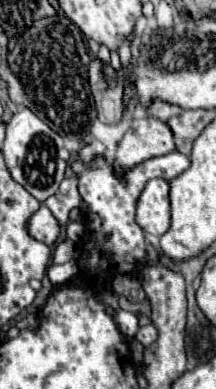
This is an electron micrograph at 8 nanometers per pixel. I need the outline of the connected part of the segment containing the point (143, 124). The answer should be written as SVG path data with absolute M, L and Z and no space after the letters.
M149 117L135 119L117 147L117 155L113 161L115 175L121 177L131 167L155 155L167 155L173 149L173 133L169 131L169 127L165 127L165 123Z

